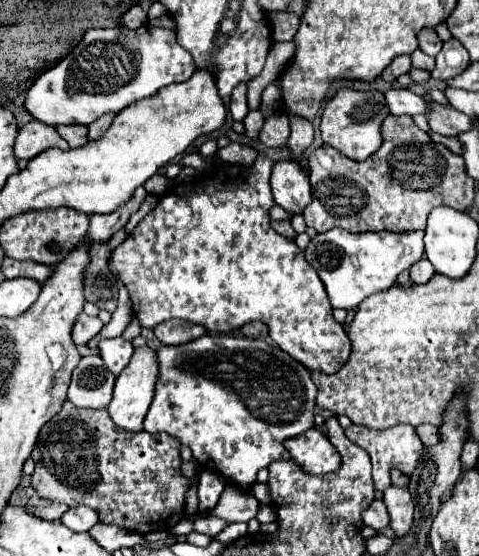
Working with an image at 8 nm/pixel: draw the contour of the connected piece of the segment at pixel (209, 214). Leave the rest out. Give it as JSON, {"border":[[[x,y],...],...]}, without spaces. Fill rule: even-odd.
{"border":[[[259,155],[247,179],[223,179],[217,187],[215,177],[193,181],[193,191],[185,191],[183,183],[179,183],[175,193],[161,197],[135,231],[113,251],[111,269],[121,275],[141,327],[183,319],[215,331],[225,323],[229,329],[237,329],[249,321],[263,321],[269,327],[271,339],[307,369],[337,373],[351,355],[351,341],[343,325],[333,319],[325,287],[321,287],[321,279],[317,279],[317,273],[305,261],[303,249],[293,239],[275,233],[269,225],[269,209],[275,205],[269,185],[271,169],[273,161]]]}

